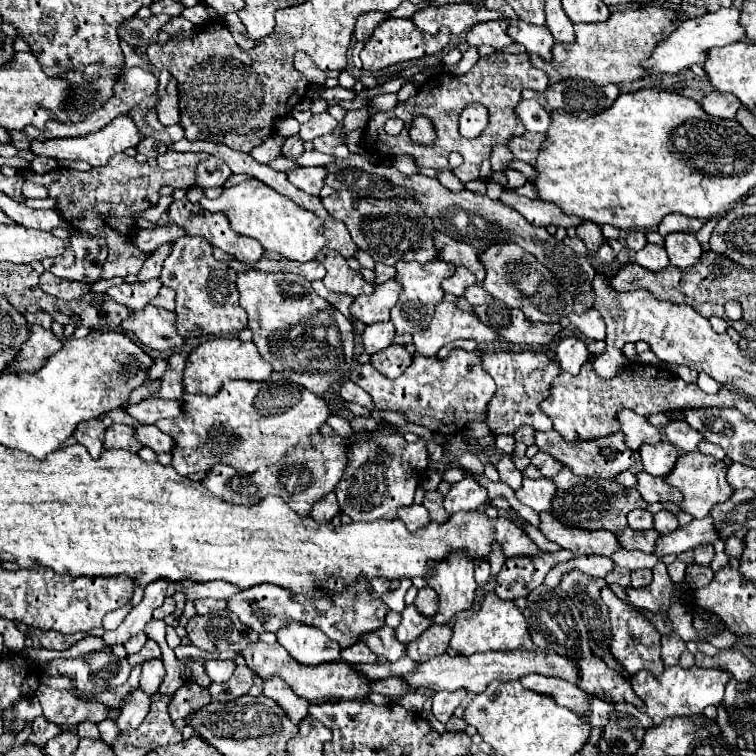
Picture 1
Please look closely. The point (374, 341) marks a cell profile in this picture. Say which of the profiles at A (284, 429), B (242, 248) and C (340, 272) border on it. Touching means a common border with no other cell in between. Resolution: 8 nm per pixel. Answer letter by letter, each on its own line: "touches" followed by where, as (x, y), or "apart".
A: apart
B: apart
C: apart

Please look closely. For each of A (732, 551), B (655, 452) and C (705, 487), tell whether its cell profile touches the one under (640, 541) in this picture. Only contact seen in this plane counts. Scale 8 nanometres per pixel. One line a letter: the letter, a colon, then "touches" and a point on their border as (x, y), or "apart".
A: apart
B: apart
C: apart

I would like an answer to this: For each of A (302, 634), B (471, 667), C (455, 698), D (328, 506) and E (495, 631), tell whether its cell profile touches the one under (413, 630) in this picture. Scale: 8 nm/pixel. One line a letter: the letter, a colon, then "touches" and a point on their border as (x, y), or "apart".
A: apart
B: apart
C: apart
D: apart
E: apart

